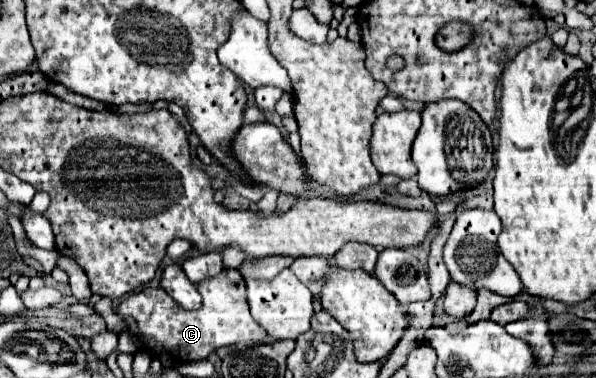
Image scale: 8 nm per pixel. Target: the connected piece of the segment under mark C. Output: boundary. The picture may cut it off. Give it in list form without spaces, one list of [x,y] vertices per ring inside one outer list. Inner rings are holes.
[[[225,268],[217,276],[197,284],[197,290],[203,296],[203,306],[197,310],[181,308],[161,288],[145,288],[139,294],[127,296],[121,302],[117,316],[121,320],[125,316],[133,316],[145,340],[149,344],[157,342],[165,346],[165,350],[173,356],[175,362],[203,360],[221,346],[237,346],[237,344],[245,346],[251,342],[253,344],[265,342],[267,332],[253,320],[249,312],[249,304],[245,298],[245,280],[237,270]]]

